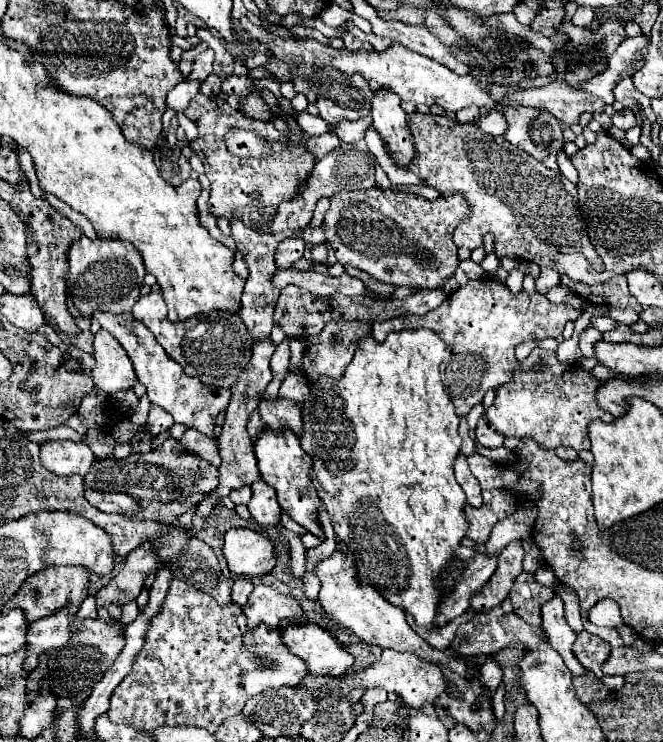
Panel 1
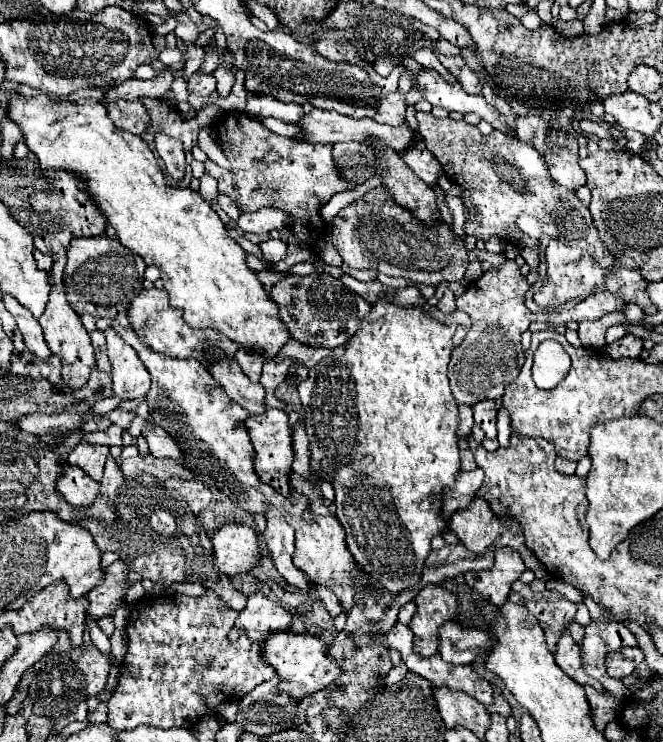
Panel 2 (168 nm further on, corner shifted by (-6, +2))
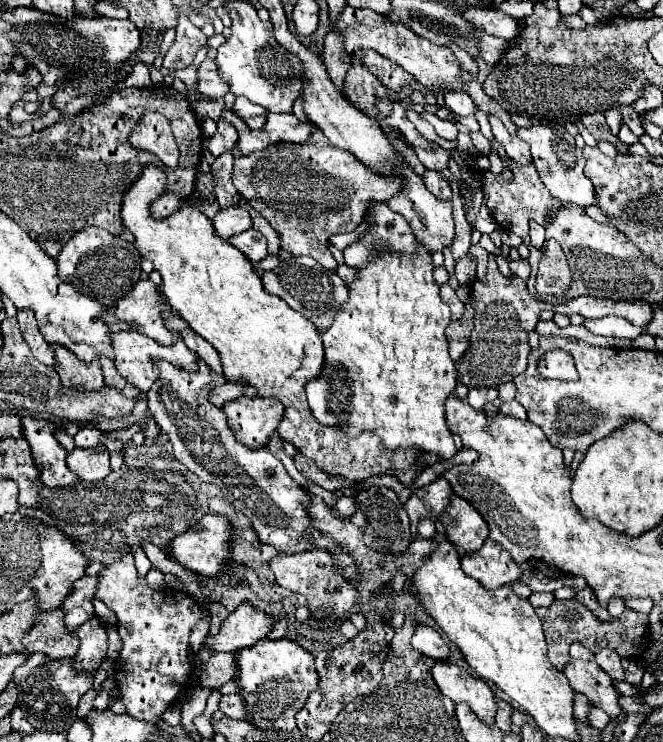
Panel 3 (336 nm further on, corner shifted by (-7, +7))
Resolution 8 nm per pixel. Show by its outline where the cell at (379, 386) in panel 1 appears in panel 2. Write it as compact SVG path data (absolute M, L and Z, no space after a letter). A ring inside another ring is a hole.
M382 295L378 301L370 303L370 313L362 319L356 333L344 345L342 357L328 355L324 359L320 359L310 369L308 379L300 381L300 385L298 385L300 401L306 411L306 435L310 439L310 453L312 453L312 459L318 459L318 463L322 465L324 479L332 479L332 485L336 491L336 499L334 499L336 515L346 531L346 545L348 545L350 553L354 555L354 559L358 563L362 563L362 569L372 579L376 579L376 583L382 583L382 587L386 587L386 591L400 591L402 587L412 587L414 583L418 583L418 571L422 571L426 553L430 553L430 549L432 549L432 545L430 545L432 537L448 531L448 525L440 517L442 489L454 487L454 479L460 471L460 451L458 451L458 437L456 437L456 427L460 423L460 417L458 417L458 405L456 405L454 395L448 385L448 361L450 361L452 347L454 347L452 335L454 335L452 325L444 325L444 323L436 321L432 315L422 311L422 307L412 307L412 305L402 307L402 305L388 301L386 295ZM364 455L374 457L372 465L368 465L366 469L360 467L360 459Z

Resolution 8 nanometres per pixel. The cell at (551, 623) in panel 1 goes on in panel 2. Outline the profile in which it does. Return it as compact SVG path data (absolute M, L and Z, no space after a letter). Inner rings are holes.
M568 631L560 637L560 641L558 641L558 651L556 651L554 657L556 657L556 665L558 665L570 679L574 679L574 681L580 683L580 685L592 685L592 687L596 687L598 691L602 689L602 685L600 685L598 681L594 681L592 677L586 675L584 665L582 665L582 659L580 659L580 649L578 649L578 645L572 641L572 637L570 637Z

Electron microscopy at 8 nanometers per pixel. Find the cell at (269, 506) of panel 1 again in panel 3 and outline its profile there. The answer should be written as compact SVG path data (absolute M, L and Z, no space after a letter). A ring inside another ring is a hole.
M314 549L294 555L277 554L271 562L269 568L275 574L275 582L281 588L287 588L291 592L307 596L307 606L313 612L313 618L323 618L325 616L325 626L335 626L341 620L347 618L347 614L355 606L355 596L357 590L347 582L347 578L342 578L334 568L333 556L323 550Z

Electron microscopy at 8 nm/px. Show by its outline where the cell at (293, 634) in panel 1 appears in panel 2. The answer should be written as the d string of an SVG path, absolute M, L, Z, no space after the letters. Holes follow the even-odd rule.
M280 631L280 633L268 635L266 641L262 643L262 659L274 667L280 679L278 691L288 693L290 699L294 701L302 701L306 695L314 695L316 691L330 685L338 677L338 667L334 667L334 663L326 659L326 649L328 645L312 635L306 635L306 633L294 635L288 631L284 633Z

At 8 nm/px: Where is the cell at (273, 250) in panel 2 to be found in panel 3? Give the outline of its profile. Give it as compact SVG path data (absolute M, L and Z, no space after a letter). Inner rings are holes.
M253 228L251 230L245 230L243 234L231 236L229 242L235 248L239 248L253 264L257 264L257 262L261 262L261 260L265 260L269 256L265 236L261 232L257 232L257 230L253 230Z

